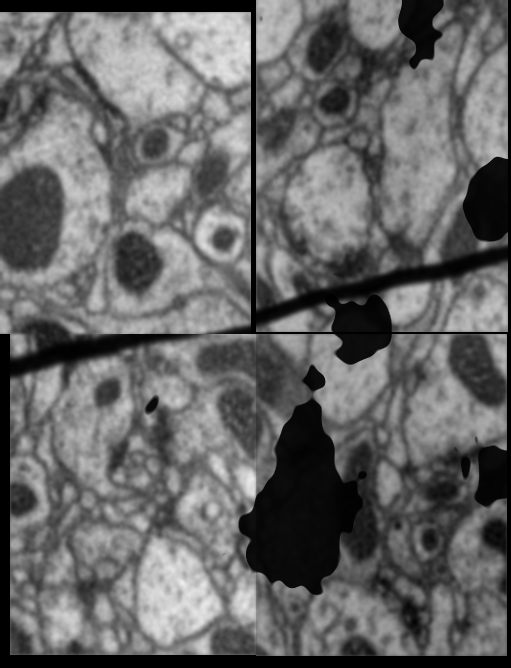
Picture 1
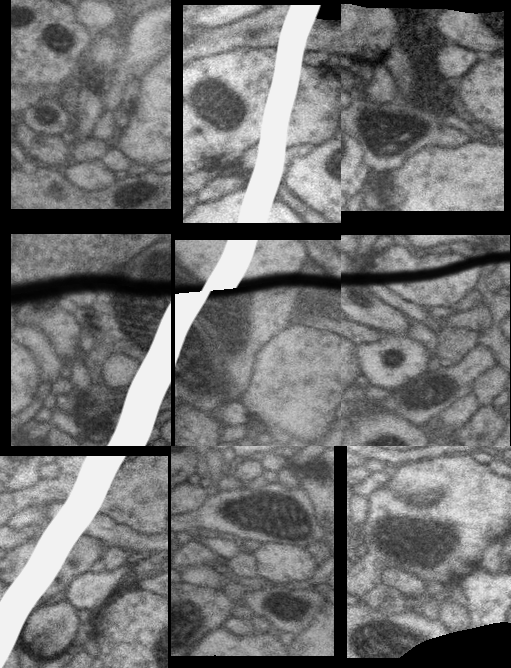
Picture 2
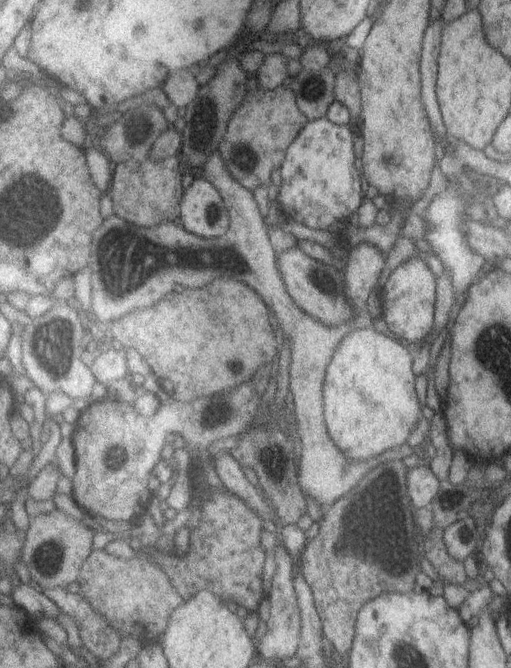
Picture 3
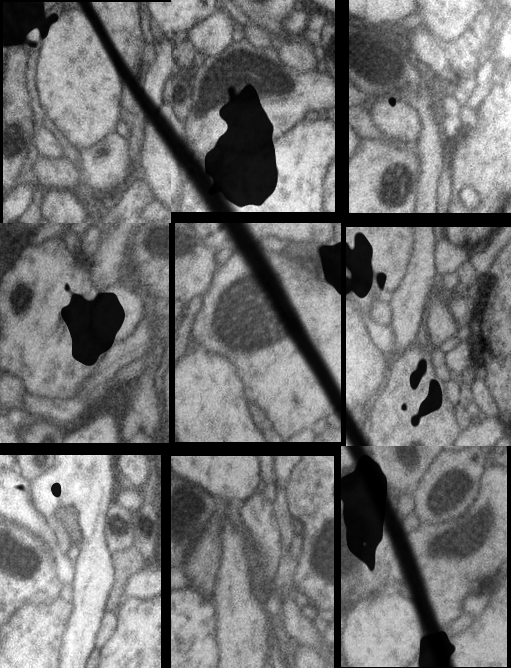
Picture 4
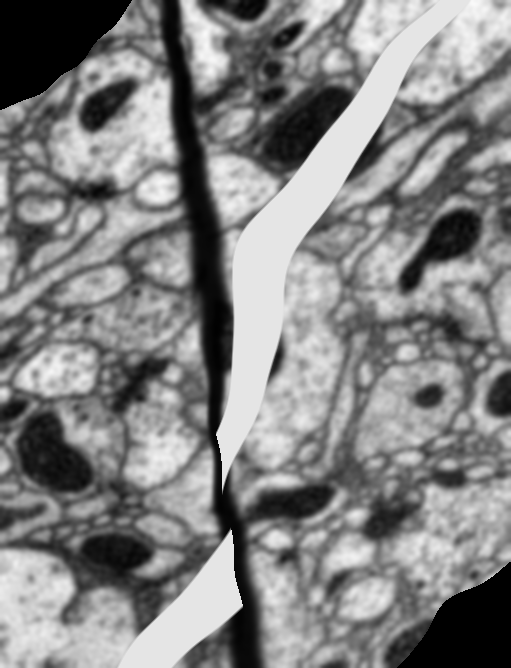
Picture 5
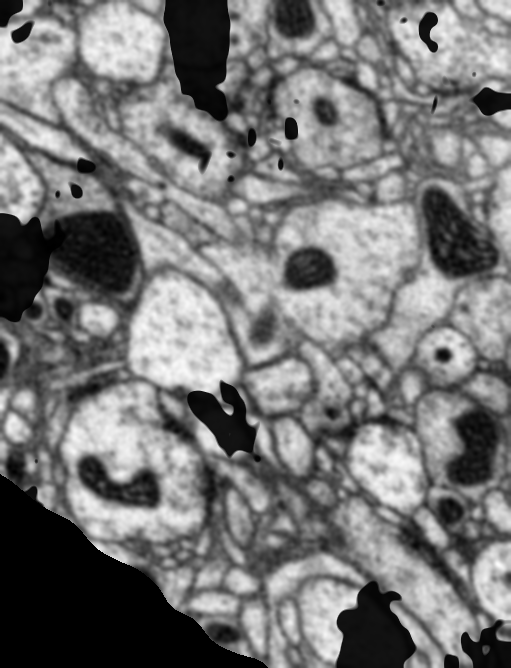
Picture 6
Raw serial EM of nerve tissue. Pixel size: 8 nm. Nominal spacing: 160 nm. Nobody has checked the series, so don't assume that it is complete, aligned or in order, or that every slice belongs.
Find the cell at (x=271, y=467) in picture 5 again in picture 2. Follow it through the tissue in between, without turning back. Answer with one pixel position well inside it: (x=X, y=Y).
(x=297, y=379)

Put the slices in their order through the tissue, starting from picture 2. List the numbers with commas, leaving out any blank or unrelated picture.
2, 1, 3, 6, 5, 4

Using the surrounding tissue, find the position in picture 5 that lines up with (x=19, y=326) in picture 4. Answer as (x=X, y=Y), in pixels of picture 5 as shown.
(x=116, y=104)

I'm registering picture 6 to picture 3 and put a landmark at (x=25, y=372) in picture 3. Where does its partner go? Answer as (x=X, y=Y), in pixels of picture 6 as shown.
(x=447, y=110)

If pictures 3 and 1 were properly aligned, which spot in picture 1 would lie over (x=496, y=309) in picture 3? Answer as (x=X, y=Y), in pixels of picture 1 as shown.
(x=482, y=312)

